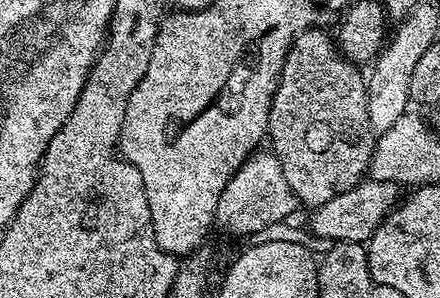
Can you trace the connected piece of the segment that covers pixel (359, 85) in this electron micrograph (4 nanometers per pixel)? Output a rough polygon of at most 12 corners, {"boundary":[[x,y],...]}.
{"boundary":[[322,27],[291,43],[269,144],[307,210],[368,175],[367,80]]}

